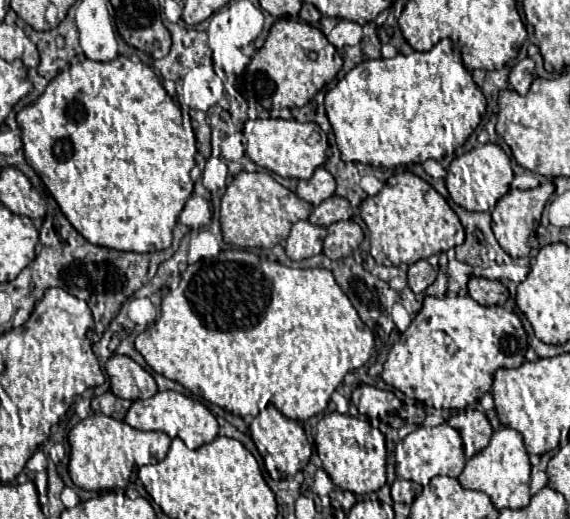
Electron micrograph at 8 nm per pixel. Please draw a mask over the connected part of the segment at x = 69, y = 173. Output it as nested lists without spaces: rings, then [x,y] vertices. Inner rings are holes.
[[[119,55],[117,59],[109,63],[99,63],[85,59],[81,63],[71,65],[67,71],[59,73],[45,89],[45,93],[31,105],[27,105],[21,113],[17,113],[17,123],[21,127],[21,137],[23,137],[23,151],[27,163],[35,169],[35,173],[41,177],[57,205],[61,207],[63,215],[69,219],[69,223],[89,241],[101,247],[111,247],[117,251],[135,251],[135,253],[153,253],[153,251],[163,251],[171,247],[171,233],[177,223],[177,217],[181,209],[185,207],[187,199],[193,193],[193,179],[191,179],[191,169],[195,165],[196,136],[191,120],[189,125],[183,123],[183,116],[179,105],[167,95],[167,91],[161,85],[161,79],[143,63],[133,63],[129,57]]]

